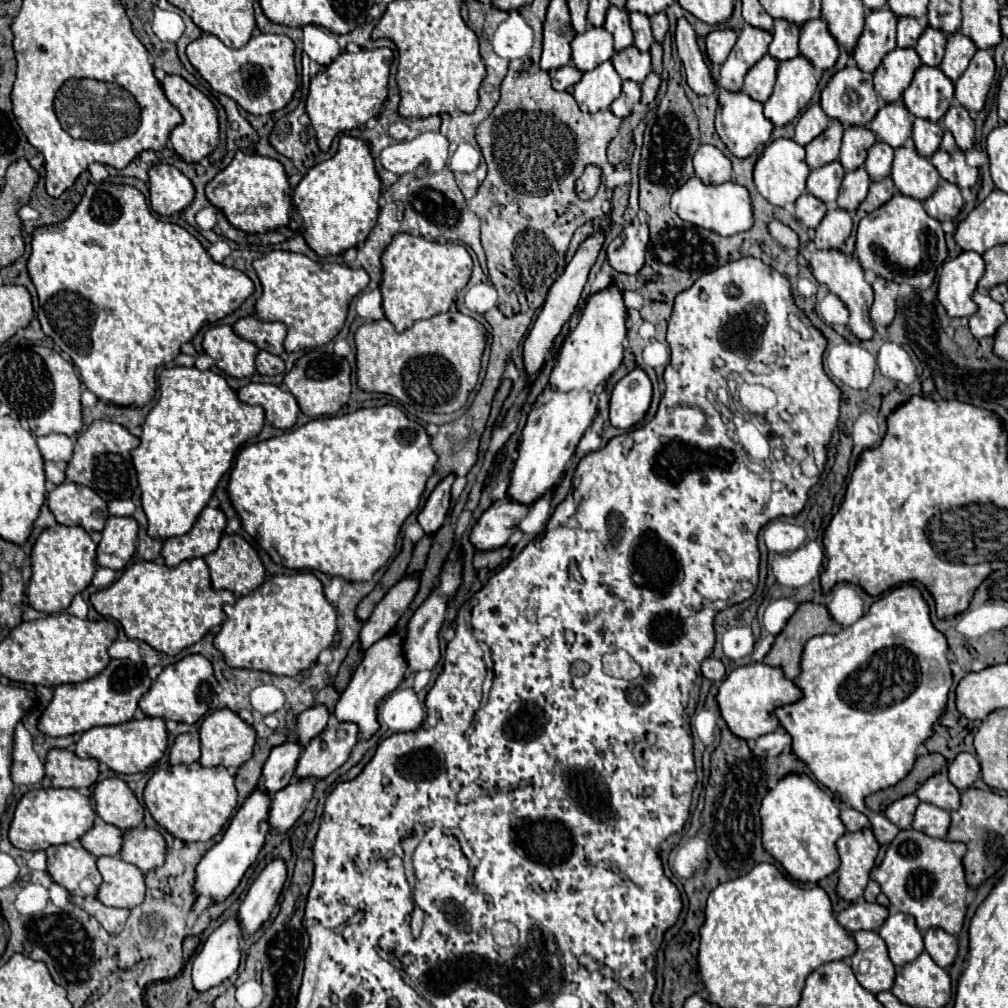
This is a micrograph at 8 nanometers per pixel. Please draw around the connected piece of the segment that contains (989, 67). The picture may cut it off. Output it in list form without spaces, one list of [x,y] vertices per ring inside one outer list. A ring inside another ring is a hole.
[[[976,50],[966,72],[956,80],[956,100],[972,112],[982,110],[994,80],[994,58],[990,50]]]

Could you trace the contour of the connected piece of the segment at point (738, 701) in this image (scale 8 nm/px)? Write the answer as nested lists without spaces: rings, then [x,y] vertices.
[[[752,662],[736,668],[718,688],[716,704],[720,708],[720,716],[728,724],[730,732],[742,740],[756,740],[762,734],[774,732],[778,728],[776,718],[770,712],[778,706],[792,704],[800,698],[800,690],[792,680],[786,680],[780,668],[770,668],[762,662]]]

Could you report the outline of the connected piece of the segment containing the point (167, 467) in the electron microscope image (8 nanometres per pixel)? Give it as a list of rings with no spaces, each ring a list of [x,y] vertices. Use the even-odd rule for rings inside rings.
[[[166,368],[160,374],[160,400],[150,410],[142,424],[140,446],[132,450],[132,464],[138,476],[138,486],[142,490],[142,510],[148,518],[150,538],[172,538],[184,536],[202,508],[214,494],[220,478],[230,470],[232,460],[244,440],[258,436],[264,426],[262,406],[248,406],[238,400],[236,392],[226,384],[224,376],[212,370],[198,368]]]

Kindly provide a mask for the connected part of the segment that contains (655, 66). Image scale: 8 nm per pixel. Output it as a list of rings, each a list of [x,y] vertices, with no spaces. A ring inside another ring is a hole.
[[[654,42],[650,48],[650,54],[652,54],[652,70],[656,74],[660,74],[662,72],[662,46],[658,42]]]

